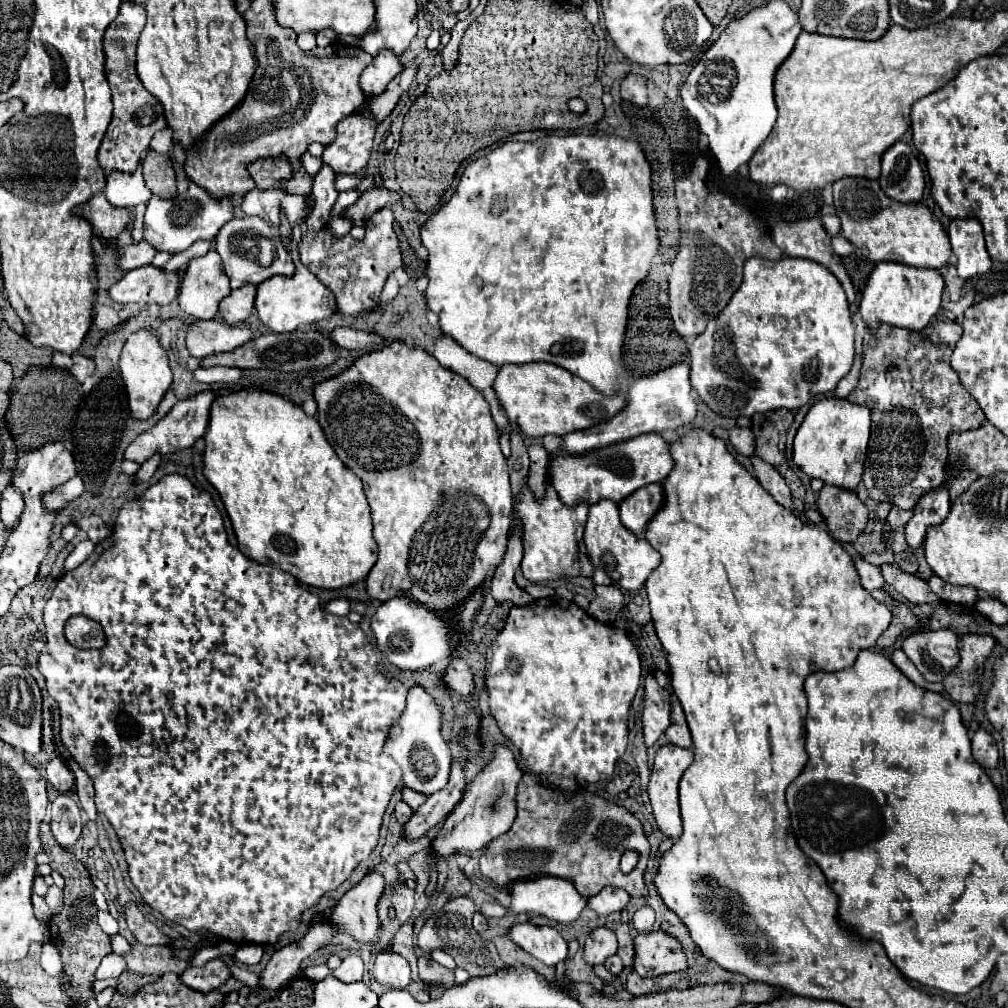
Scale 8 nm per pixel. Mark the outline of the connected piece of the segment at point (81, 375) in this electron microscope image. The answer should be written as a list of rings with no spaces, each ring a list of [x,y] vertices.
[[[74,353],[72,355],[72,361],[74,361],[74,365],[72,365],[72,369],[70,369],[70,373],[82,383],[86,377],[90,377],[92,373],[94,373],[94,361],[92,359],[86,359],[86,357],[82,357],[82,355],[78,355],[78,353]]]

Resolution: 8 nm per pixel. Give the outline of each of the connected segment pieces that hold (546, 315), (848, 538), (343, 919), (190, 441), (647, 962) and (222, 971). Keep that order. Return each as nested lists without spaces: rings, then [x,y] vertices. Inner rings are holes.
[[[550,135],[532,143],[510,141],[496,147],[486,157],[470,163],[460,179],[460,185],[452,199],[430,217],[422,227],[422,243],[428,249],[428,289],[426,299],[430,311],[440,317],[444,335],[452,337],[472,355],[486,359],[494,365],[506,363],[532,363],[548,361],[556,363],[580,379],[588,381],[596,391],[616,393],[620,391],[622,367],[622,341],[628,319],[628,301],[634,287],[648,275],[654,255],[660,249],[654,203],[652,203],[652,169],[644,157],[640,145],[632,139],[616,135]]]
[[[824,485],[818,493],[818,511],[824,515],[838,543],[856,541],[868,521],[868,507],[860,501],[856,491],[834,485]]]
[[[380,873],[366,875],[360,883],[352,885],[330,913],[336,931],[350,935],[354,941],[376,945],[382,931],[376,903],[382,895],[384,879]]]
[[[202,391],[202,393],[196,393],[184,401],[178,401],[168,415],[164,415],[150,431],[138,435],[124,451],[124,459],[128,461],[136,461],[136,463],[144,463],[148,457],[152,457],[152,453],[162,453],[162,455],[168,455],[168,453],[174,453],[174,451],[180,451],[180,449],[186,449],[186,447],[192,447],[196,443],[196,439],[200,439],[206,429],[208,429],[208,421],[210,421],[210,407],[214,403],[214,399],[218,397],[218,393],[214,391]]]
[[[644,931],[634,939],[634,969],[642,977],[684,971],[688,967],[680,941],[666,931]]]
[[[212,959],[204,967],[188,967],[180,975],[184,985],[204,993],[218,989],[222,983],[228,981],[228,977],[230,977],[230,969],[220,959]]]

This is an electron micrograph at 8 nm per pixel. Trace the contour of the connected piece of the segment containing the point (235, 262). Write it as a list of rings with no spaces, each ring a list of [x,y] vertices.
[[[236,217],[220,229],[220,237],[216,237],[216,251],[222,257],[222,265],[226,275],[230,277],[230,287],[238,289],[244,283],[262,283],[274,275],[292,275],[294,263],[288,255],[282,241],[272,233],[272,227],[260,217]]]

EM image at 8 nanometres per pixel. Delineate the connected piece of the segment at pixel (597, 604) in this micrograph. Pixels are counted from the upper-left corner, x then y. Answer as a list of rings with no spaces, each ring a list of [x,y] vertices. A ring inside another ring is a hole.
[[[596,585],[594,591],[596,591],[596,597],[590,603],[588,615],[594,619],[600,619],[606,625],[612,625],[616,621],[616,617],[624,611],[622,591],[616,585],[610,585],[610,587]]]

